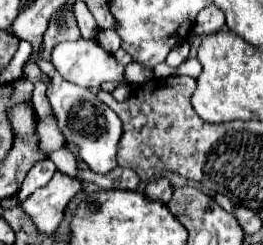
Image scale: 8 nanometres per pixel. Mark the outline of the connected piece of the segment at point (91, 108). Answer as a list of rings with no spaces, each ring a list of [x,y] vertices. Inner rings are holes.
[[[41,45],[36,63],[43,69],[45,75],[51,77],[51,85],[49,85],[49,101],[53,105],[55,117],[59,121],[59,131],[63,133],[67,143],[73,143],[79,151],[77,155],[89,165],[91,171],[95,173],[109,173],[111,169],[117,167],[117,145],[121,139],[121,119],[117,117],[117,113],[113,113],[113,109],[109,109],[105,103],[99,101],[97,93],[91,89],[81,89],[69,81],[65,81],[55,70],[50,62],[45,61],[40,55],[43,51]]]

